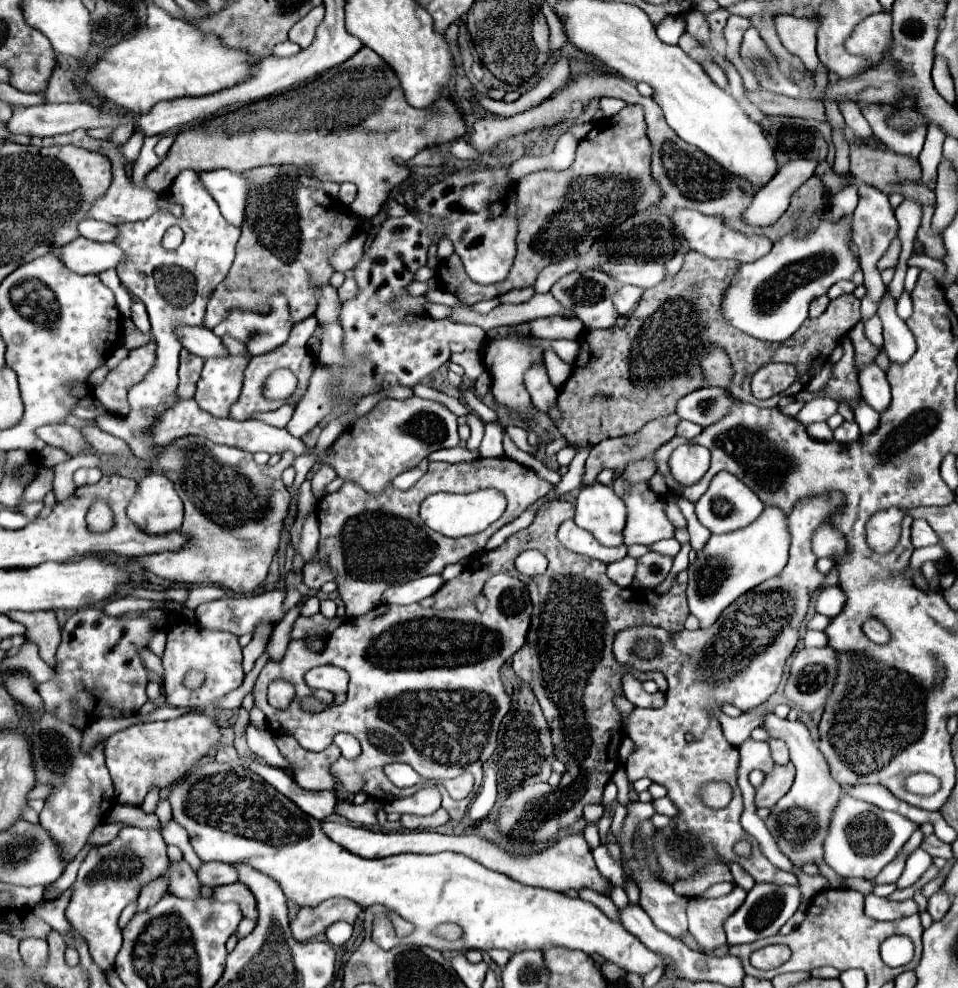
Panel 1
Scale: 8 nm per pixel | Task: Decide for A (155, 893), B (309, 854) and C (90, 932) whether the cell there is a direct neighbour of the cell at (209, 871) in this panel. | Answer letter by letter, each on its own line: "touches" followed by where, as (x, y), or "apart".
A: apart
B: touches (219, 861)
C: touches (197, 878)

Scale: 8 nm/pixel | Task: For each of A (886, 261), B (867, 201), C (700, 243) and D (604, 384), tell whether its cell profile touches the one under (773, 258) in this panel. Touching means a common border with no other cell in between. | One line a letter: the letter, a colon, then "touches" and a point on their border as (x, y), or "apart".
A: apart
B: touches (857, 256)
C: touches (759, 258)
D: touches (743, 331)

